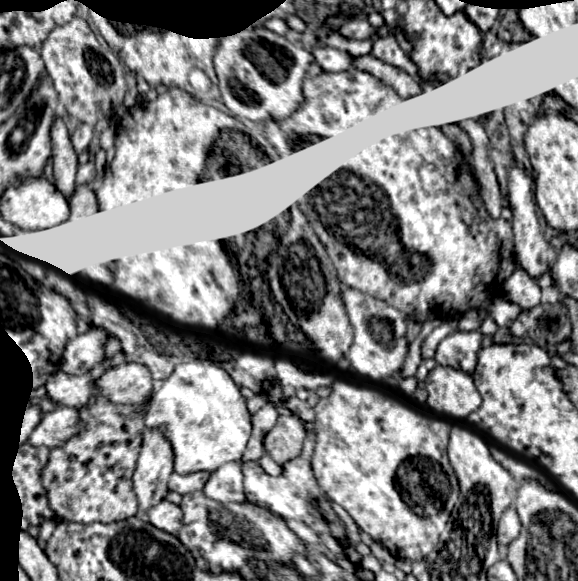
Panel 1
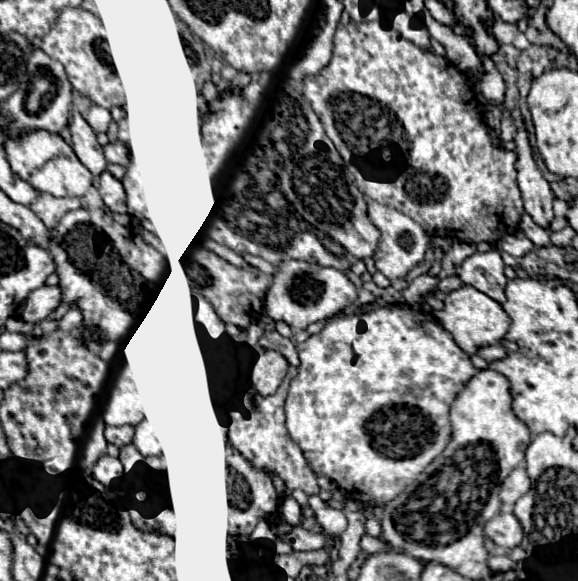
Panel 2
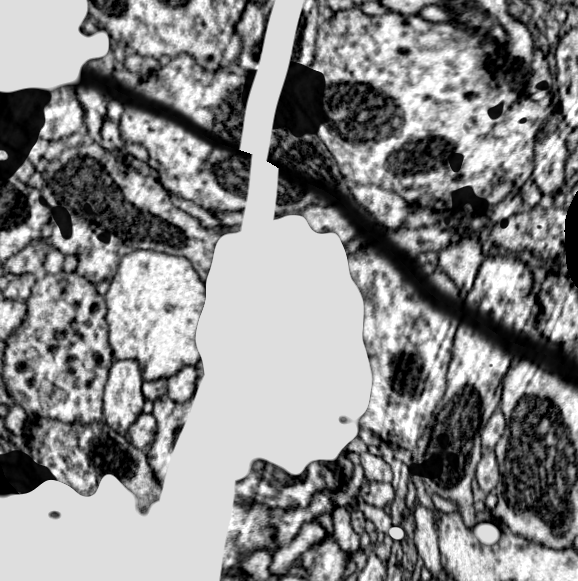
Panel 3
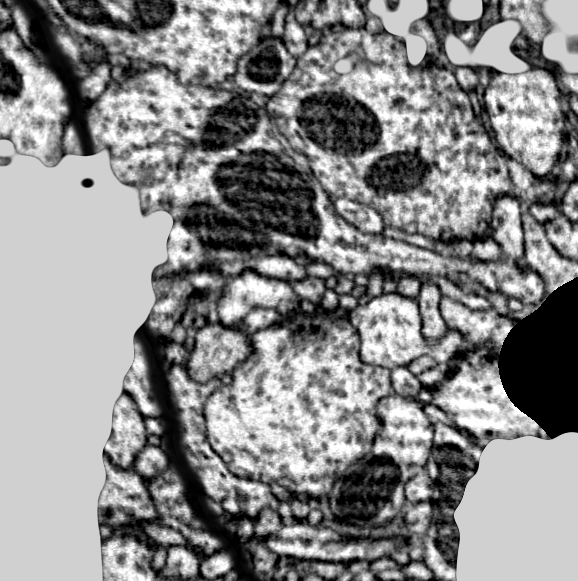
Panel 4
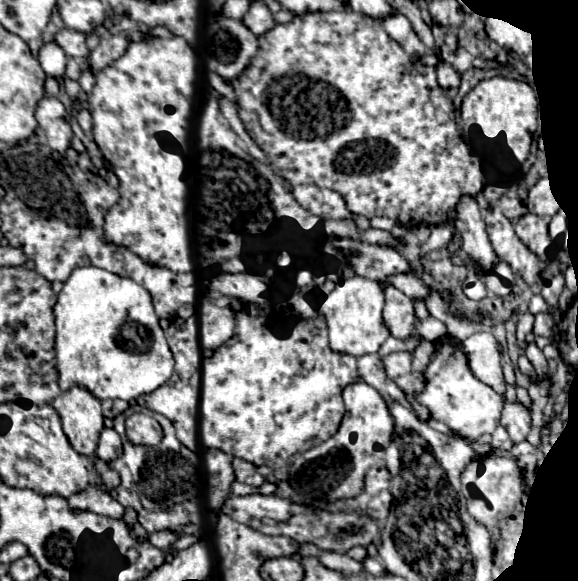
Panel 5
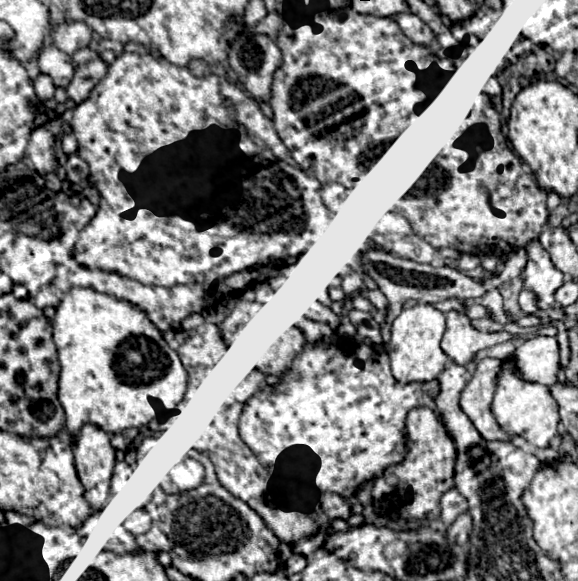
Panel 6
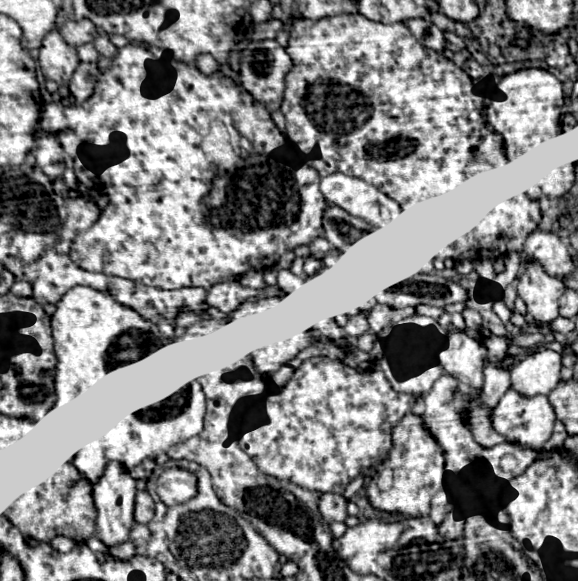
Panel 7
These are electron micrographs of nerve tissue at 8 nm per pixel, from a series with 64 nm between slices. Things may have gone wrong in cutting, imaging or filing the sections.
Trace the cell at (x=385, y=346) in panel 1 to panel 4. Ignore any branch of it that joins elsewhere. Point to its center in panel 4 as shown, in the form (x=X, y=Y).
(x=367, y=220)

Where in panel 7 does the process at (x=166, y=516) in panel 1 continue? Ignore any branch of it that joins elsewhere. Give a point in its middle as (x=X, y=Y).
(x=145, y=508)

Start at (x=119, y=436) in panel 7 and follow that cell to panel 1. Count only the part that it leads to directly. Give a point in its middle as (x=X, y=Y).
(x=208, y=418)

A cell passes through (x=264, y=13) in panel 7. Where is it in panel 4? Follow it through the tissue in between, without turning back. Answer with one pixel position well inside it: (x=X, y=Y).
(x=279, y=20)

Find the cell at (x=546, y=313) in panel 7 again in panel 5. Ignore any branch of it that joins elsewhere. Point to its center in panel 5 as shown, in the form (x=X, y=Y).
(x=469, y=222)

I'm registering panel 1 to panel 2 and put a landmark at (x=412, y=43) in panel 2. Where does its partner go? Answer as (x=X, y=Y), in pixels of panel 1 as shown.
(x=392, y=85)

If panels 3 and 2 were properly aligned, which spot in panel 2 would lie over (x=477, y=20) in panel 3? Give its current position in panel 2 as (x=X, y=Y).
(x=460, y=54)

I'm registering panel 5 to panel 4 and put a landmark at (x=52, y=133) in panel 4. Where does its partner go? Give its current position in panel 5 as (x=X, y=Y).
(x=25, y=100)

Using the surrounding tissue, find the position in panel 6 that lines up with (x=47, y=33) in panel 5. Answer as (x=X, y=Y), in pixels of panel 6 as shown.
(x=37, y=58)

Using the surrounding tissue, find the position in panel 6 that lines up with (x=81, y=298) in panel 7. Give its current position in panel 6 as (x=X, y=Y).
(x=78, y=303)

